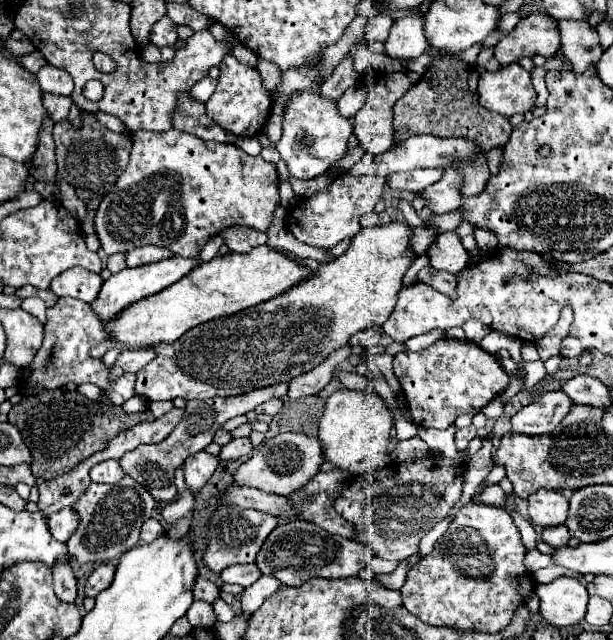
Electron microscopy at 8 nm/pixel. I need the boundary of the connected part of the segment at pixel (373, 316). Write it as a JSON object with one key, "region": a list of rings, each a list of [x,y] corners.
{"region":[[[391,222],[387,226],[363,228],[355,238],[351,248],[339,256],[335,262],[321,266],[315,276],[305,280],[307,284],[299,284],[291,288],[285,296],[277,296],[261,306],[253,306],[249,310],[241,310],[233,316],[223,316],[213,322],[205,322],[201,326],[191,328],[175,342],[155,344],[155,358],[137,372],[135,394],[143,396],[151,402],[155,400],[209,400],[213,396],[237,396],[251,392],[255,388],[271,386],[275,382],[291,380],[299,374],[305,374],[319,366],[331,352],[345,346],[349,338],[365,328],[383,326],[389,318],[397,292],[403,288],[401,280],[407,272],[413,254],[407,248],[411,238],[411,228],[399,222]]]}

